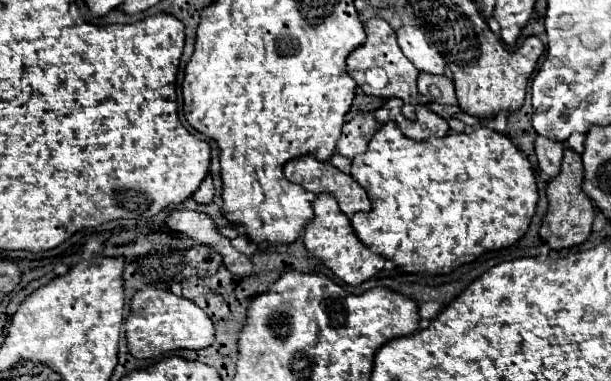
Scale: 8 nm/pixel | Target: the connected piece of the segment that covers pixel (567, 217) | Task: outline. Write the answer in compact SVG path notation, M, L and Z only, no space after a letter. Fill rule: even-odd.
M565 150L563 166L557 178L553 178L547 186L547 198L549 198L549 212L543 220L543 226L539 230L539 236L551 250L563 250L583 244L591 234L591 224L595 218L595 206L581 190L583 184L583 162L581 156L573 150Z

